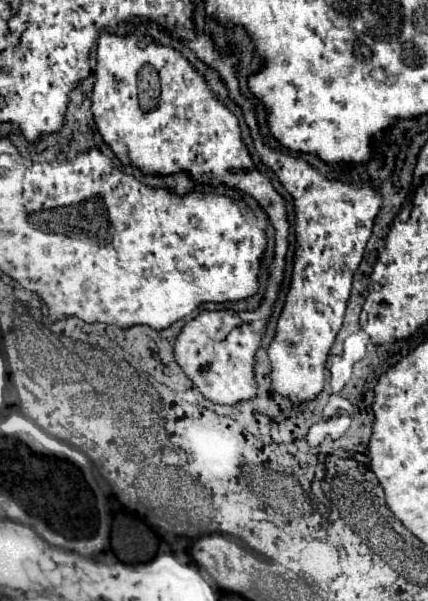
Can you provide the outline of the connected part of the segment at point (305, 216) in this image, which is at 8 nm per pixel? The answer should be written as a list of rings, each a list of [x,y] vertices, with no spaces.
[[[191,37],[185,39],[185,43],[189,43],[189,49],[197,57],[205,57],[201,61],[219,73],[219,77],[227,85],[229,97],[241,107],[245,123],[255,141],[255,151],[259,153],[263,165],[279,177],[283,187],[293,197],[299,253],[293,265],[285,305],[277,319],[275,337],[267,349],[267,355],[271,361],[269,377],[273,391],[293,403],[311,401],[325,387],[325,361],[341,329],[343,313],[351,293],[353,273],[357,271],[367,239],[371,237],[373,219],[381,207],[381,195],[373,185],[351,185],[337,179],[327,179],[307,161],[265,147],[255,119],[253,103],[239,93],[239,83],[235,77],[235,57],[217,57],[213,43],[199,43],[189,39]]]

